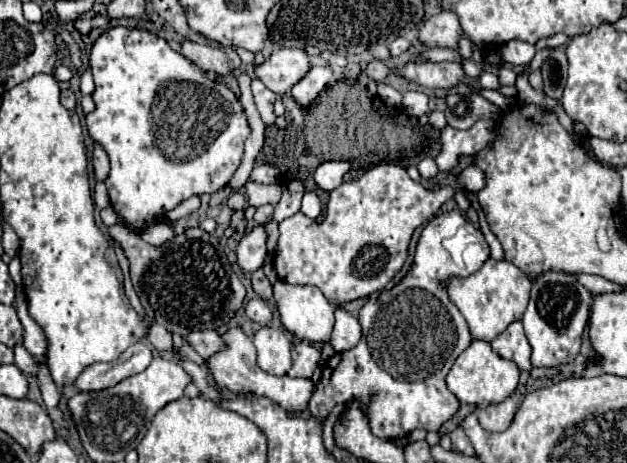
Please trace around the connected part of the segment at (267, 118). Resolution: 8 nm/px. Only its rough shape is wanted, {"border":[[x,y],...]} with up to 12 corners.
{"border":[[253,79],[253,97],[265,125],[275,123],[275,95]]}

